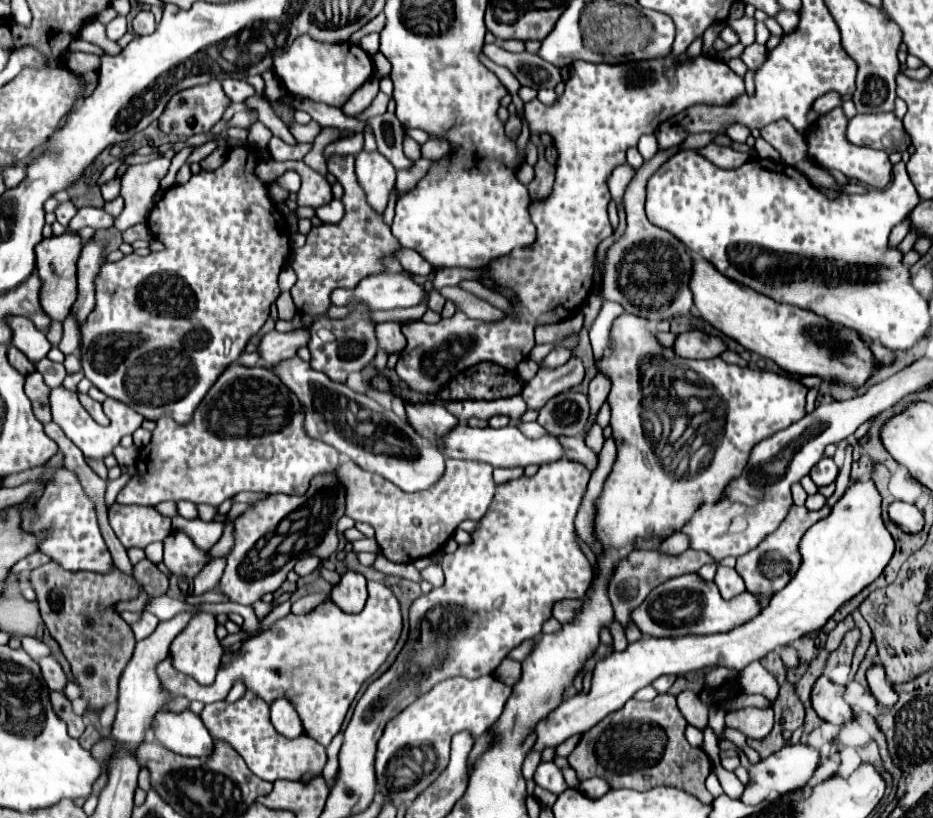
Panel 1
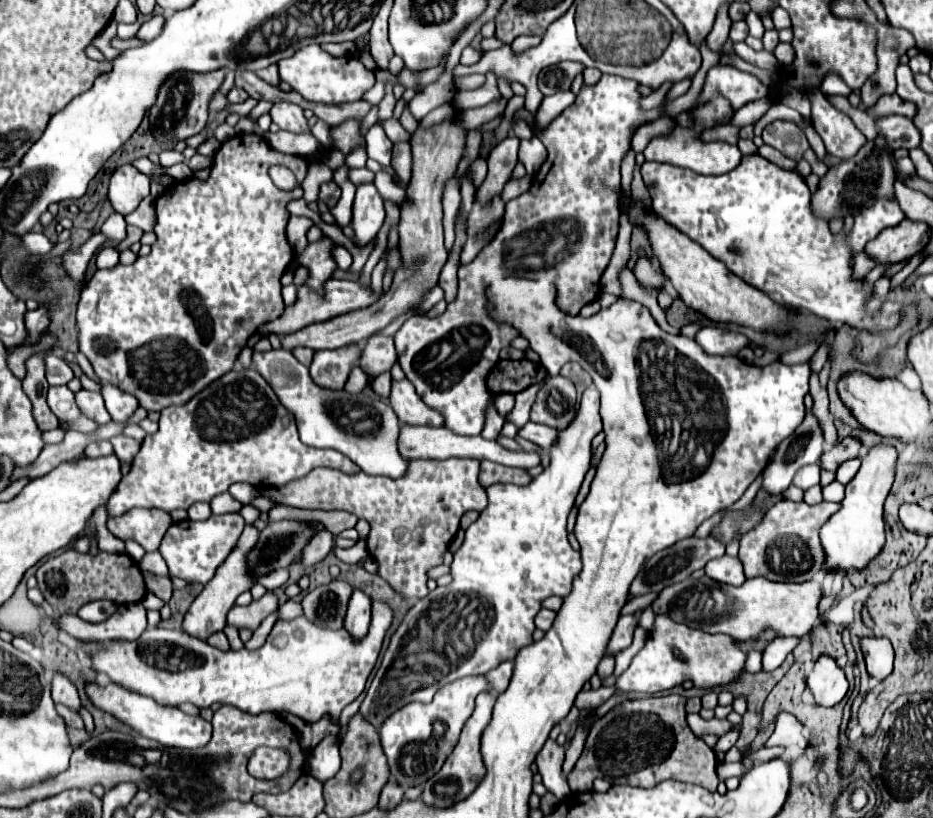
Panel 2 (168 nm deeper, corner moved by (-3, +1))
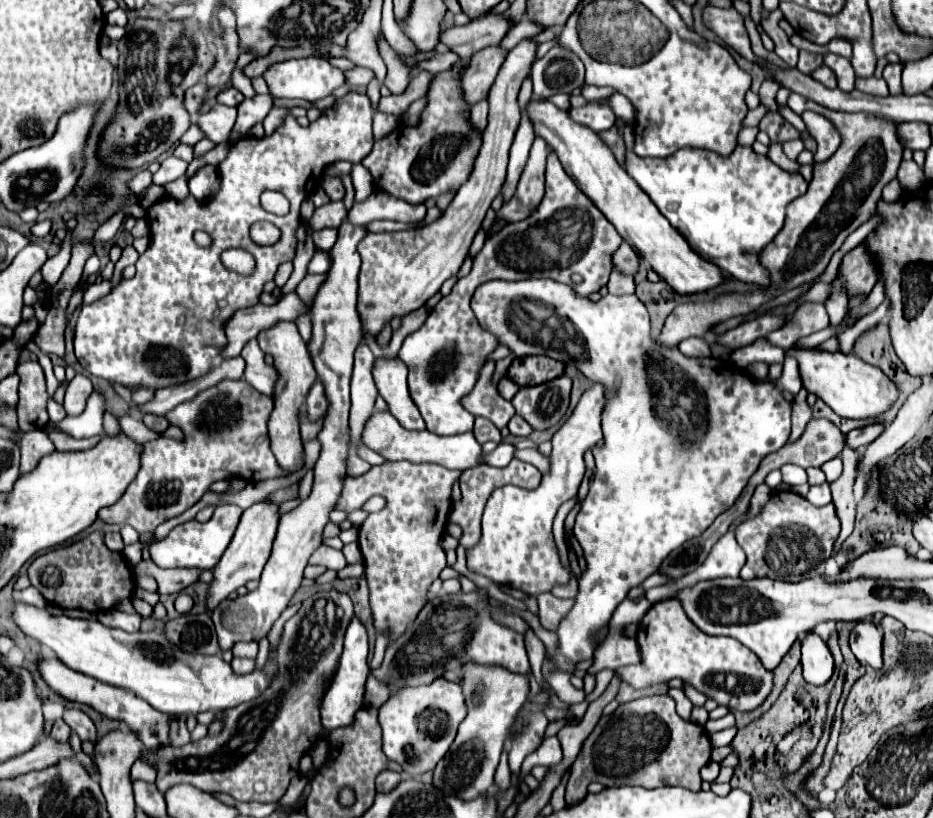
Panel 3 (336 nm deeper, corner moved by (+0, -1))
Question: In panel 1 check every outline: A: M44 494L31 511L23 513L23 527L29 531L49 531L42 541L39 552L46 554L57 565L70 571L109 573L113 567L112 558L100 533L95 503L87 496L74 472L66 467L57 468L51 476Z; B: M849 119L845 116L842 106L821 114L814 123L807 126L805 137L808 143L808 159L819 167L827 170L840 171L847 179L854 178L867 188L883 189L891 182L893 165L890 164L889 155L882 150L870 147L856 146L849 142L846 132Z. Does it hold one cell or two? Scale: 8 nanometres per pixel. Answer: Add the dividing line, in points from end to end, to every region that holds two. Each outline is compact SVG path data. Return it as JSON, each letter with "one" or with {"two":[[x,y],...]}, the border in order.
{"A":"one","B":"one"}

